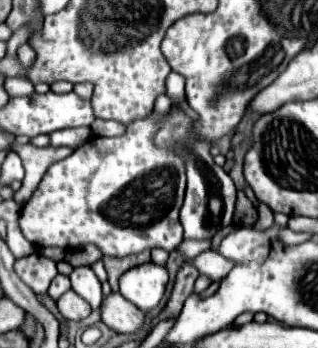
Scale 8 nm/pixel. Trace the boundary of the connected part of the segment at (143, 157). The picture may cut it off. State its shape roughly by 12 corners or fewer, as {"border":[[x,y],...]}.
{"border":[[170,113],[52,163],[20,211],[34,245],[108,257],[182,243]]}

